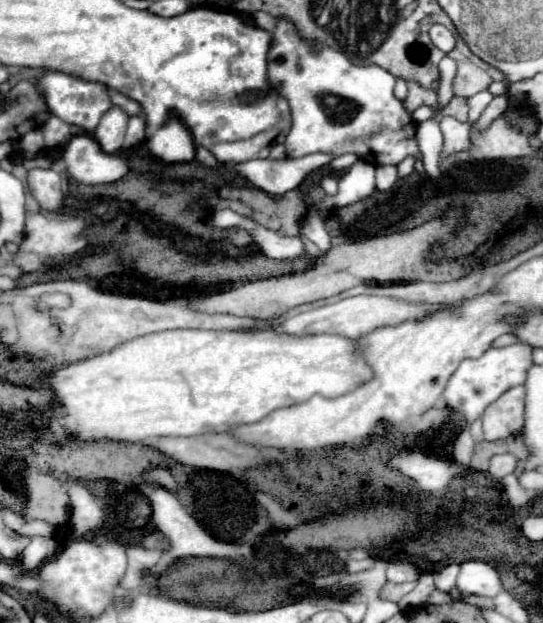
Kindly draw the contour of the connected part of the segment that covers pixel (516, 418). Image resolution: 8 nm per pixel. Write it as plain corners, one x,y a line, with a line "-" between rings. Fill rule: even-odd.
519,385
503,393
485,409
481,421
485,441
497,441
521,431
525,425
525,387

